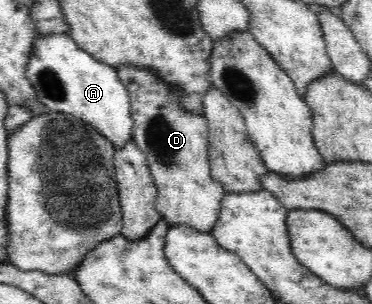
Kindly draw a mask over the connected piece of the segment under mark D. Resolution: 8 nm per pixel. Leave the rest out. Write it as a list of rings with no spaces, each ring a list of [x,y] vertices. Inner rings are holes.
[[[128,62],[115,68],[130,96],[133,140],[145,154],[157,187],[157,211],[169,226],[185,224],[209,233],[218,222],[225,189],[213,178],[210,169],[205,114],[185,109],[183,89],[165,83],[152,68]]]

